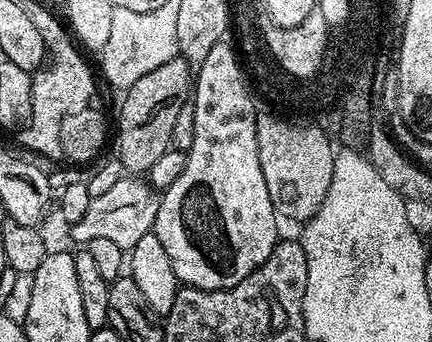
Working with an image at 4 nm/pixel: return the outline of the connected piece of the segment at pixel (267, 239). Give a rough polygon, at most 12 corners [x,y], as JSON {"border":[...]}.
{"border":[[237,53],[193,75],[193,145],[153,228],[180,284],[245,281],[281,238]]}

